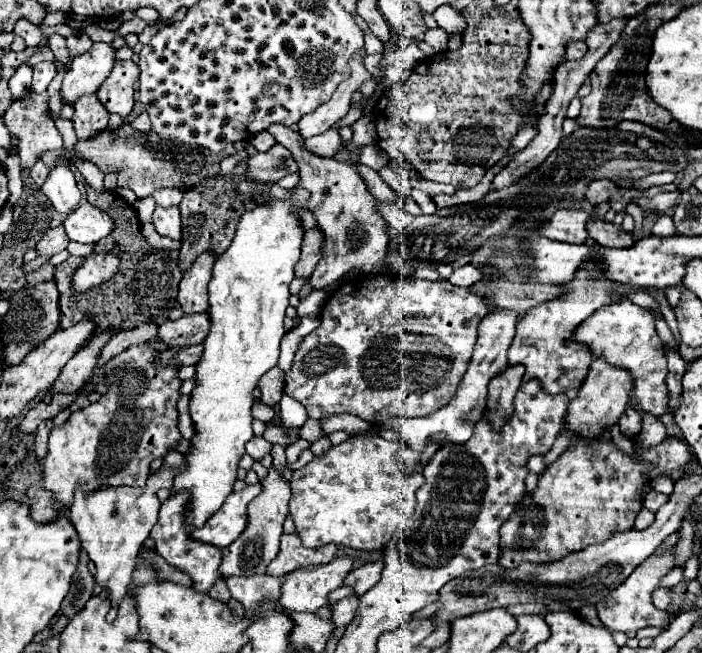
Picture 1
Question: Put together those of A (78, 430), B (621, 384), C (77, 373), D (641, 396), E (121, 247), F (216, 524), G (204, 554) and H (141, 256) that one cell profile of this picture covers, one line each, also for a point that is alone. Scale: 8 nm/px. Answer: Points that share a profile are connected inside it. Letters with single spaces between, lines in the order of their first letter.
A
B
C
D
E H
F
G

